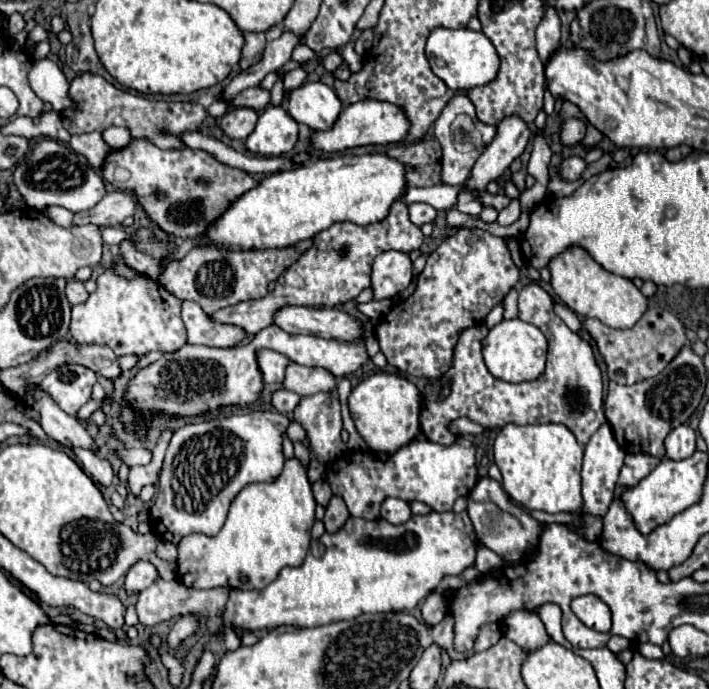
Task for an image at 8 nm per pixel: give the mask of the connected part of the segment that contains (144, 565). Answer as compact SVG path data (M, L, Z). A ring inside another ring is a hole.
M139 562L125 576L125 592L137 594L137 592L145 590L157 576L159 576L157 568L151 562Z

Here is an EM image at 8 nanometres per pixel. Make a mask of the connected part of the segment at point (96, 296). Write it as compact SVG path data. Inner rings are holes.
M105 270L97 278L97 290L87 302L73 306L71 336L77 344L105 344L117 356L145 352L173 352L187 342L181 320L181 300L147 276L125 278Z

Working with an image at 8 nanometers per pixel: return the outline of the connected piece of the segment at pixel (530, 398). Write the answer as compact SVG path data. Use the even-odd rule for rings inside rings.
M527 284L519 292L519 314L517 318L537 326L547 338L547 366L545 372L531 382L509 384L497 380L489 374L482 357L481 342L489 329L485 325L476 325L461 333L455 350L451 368L435 382L425 386L421 394L421 414L419 426L421 434L429 442L451 446L455 434L449 432L449 424L461 416L481 424L483 428L503 428L511 424L565 424L577 438L581 446L593 436L599 424L605 422L603 414L603 382L601 370L597 366L593 348L577 332L571 332L567 324L557 318L553 312L551 296L539 284ZM449 382L449 396L441 396L443 384Z

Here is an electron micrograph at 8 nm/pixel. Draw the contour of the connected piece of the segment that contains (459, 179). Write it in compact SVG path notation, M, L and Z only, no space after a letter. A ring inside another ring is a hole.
M455 94L453 100L443 108L441 116L435 120L433 124L433 130L435 130L435 136L443 148L443 184L451 184L451 186L459 186L463 184L463 180L467 180L477 156L483 154L485 146L495 138L497 134L497 128L495 126L489 126L489 124L483 124L481 120L477 120L477 114L475 114L475 106L471 104L471 100L465 96L465 94ZM463 114L471 116L473 118L473 124L475 124L475 130L481 132L481 142L477 144L477 138L473 136L473 132L465 132L463 130Z

